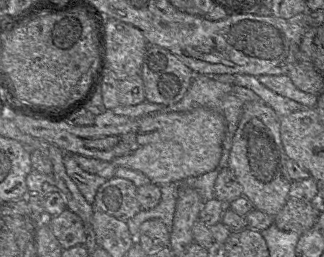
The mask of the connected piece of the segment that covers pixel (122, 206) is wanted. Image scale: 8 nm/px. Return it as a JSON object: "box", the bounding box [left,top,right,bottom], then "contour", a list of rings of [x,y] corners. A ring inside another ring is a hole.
{"box":[95,180,141,223],"contour":[[[123,180],[105,182],[95,199],[95,211],[125,223],[136,219],[141,213],[139,190]]]}

